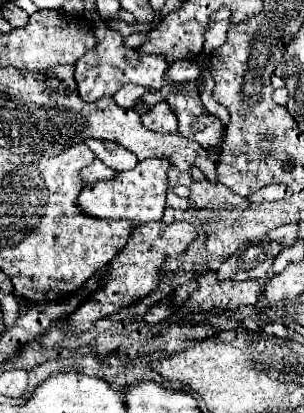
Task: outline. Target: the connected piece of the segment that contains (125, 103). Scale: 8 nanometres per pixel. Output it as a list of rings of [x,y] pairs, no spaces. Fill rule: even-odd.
[[[126,85],[126,87],[122,87],[116,95],[114,95],[114,101],[120,105],[120,107],[124,107],[124,109],[130,109],[130,107],[134,107],[134,103],[140,99],[140,95],[144,95],[146,91],[142,91],[142,87],[138,87],[138,85]]]

